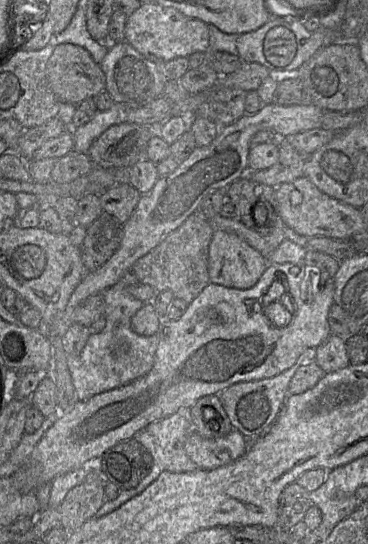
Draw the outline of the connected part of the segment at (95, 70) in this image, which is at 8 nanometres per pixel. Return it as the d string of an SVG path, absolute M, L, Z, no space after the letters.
M62 43L55 49L47 61L46 74L49 87L61 103L78 105L88 98L94 98L106 88L106 78L100 65L83 47L71 43Z

